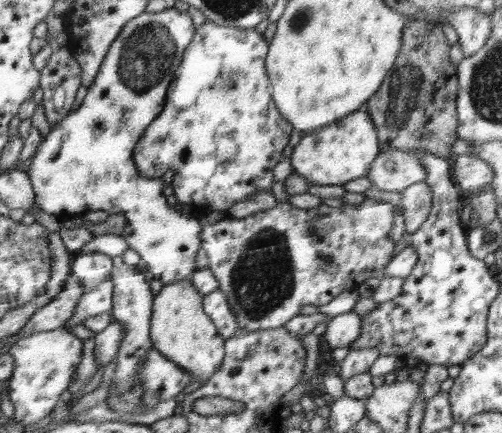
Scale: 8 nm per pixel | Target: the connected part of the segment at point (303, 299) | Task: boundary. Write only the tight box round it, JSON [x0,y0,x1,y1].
[199,197,396,332]

